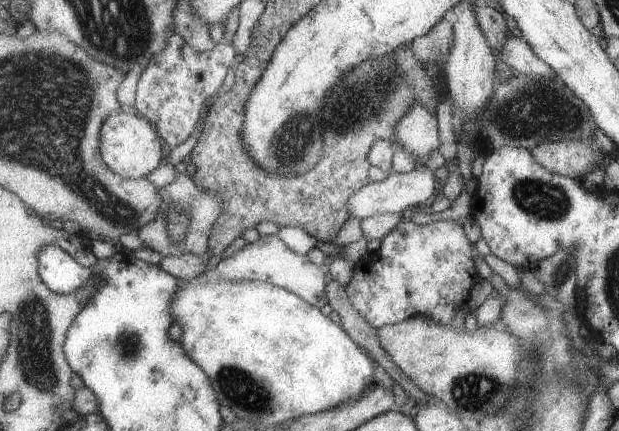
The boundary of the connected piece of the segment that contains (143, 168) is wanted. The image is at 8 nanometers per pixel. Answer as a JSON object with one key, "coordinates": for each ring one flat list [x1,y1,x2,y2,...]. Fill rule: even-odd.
{"coordinates":[[130,113,112,115,104,123,104,127,102,127,102,155,114,173,118,173,124,179,134,179,134,181,146,179,160,165,168,163,164,159,164,145,162,145,162,137,158,135,158,129,154,129,154,125,148,119,130,115]]}

